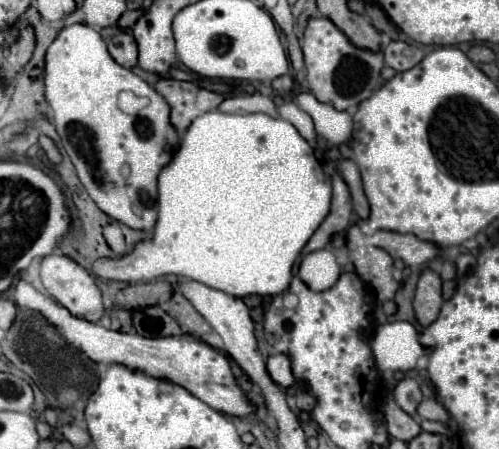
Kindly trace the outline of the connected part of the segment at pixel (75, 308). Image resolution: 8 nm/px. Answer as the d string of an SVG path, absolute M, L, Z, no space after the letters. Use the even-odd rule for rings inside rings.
M51 254L51 256L43 258L41 280L43 280L43 286L47 288L49 296L55 298L61 306L65 306L73 316L87 318L89 322L99 322L105 316L103 298L101 298L101 292L97 290L95 280L71 258L67 258L63 254ZM85 288L89 288L89 290L85 290Z

